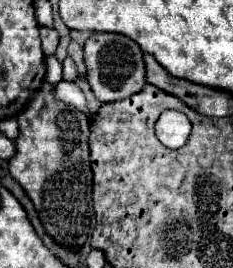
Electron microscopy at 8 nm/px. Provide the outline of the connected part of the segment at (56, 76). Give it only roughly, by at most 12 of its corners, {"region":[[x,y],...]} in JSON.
{"region":[[46,57],[46,81],[62,81],[62,65]]}

